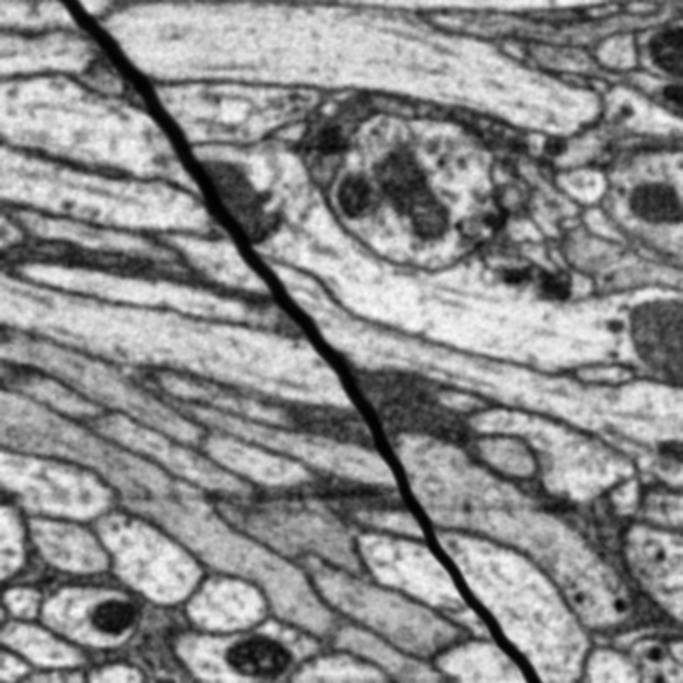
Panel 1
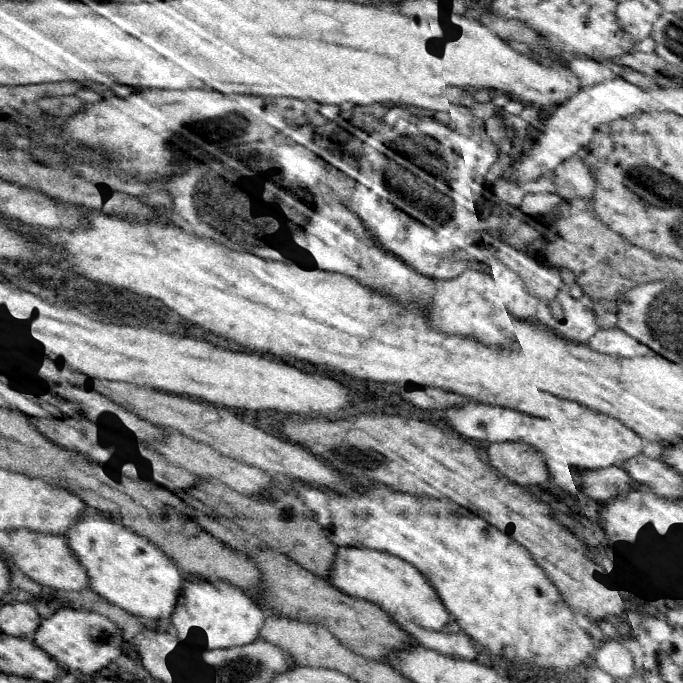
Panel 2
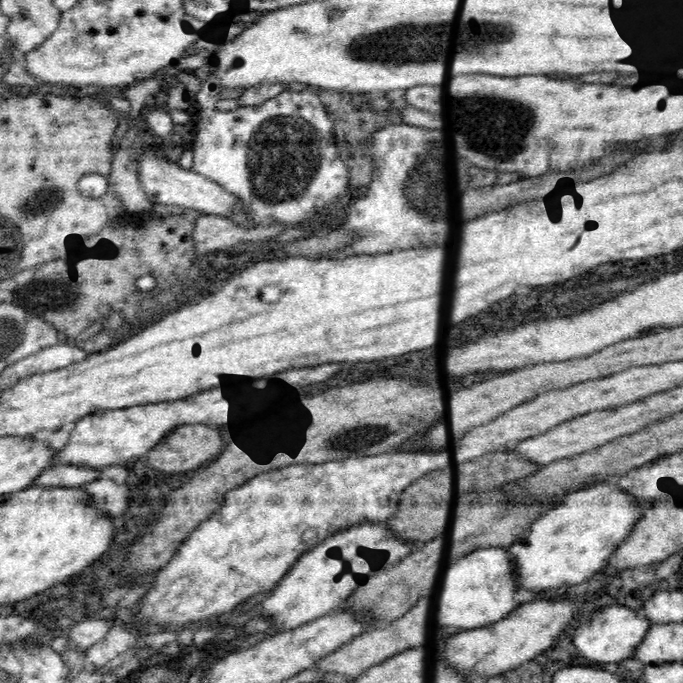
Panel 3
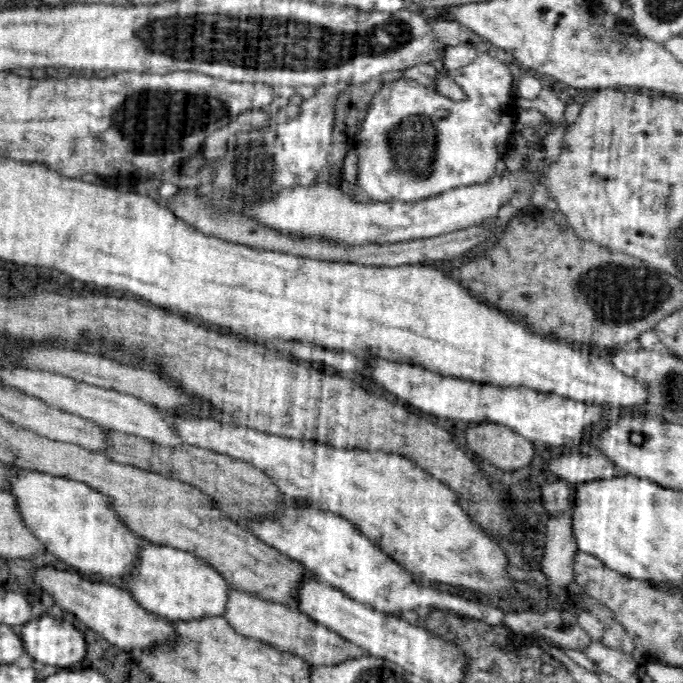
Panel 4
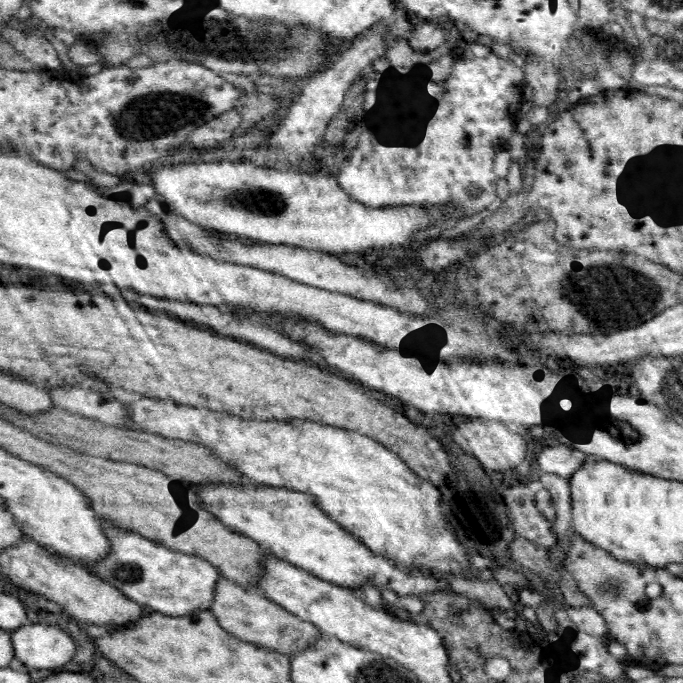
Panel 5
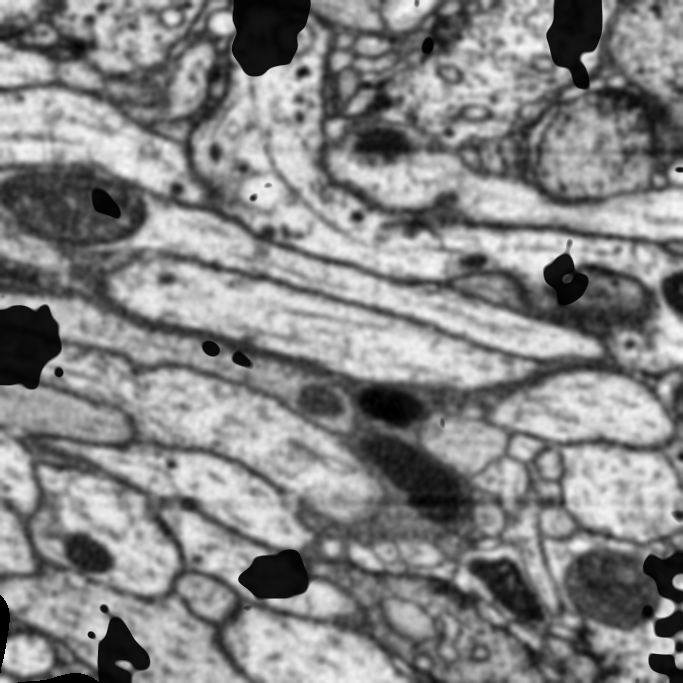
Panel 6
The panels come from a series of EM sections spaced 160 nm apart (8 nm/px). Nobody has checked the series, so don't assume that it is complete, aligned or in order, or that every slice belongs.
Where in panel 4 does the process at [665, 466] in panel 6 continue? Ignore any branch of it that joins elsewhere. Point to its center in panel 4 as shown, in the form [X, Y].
[644, 531]

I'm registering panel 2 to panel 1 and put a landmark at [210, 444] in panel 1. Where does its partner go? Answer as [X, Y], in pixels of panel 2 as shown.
[206, 463]

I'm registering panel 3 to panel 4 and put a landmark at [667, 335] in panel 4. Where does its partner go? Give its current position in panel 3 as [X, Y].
[20, 335]

